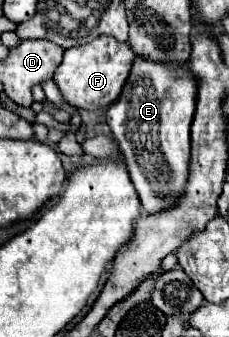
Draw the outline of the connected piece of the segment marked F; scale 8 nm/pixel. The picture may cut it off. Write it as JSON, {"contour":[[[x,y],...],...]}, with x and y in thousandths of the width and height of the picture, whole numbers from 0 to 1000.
{"contour":[[[445,104],[376,134],[288,145],[279,175],[236,217],[236,240],[306,312],[384,329],[463,323],[524,288],[550,228],[568,223],[585,169],[594,163],[559,128],[524,128],[498,110]]]}

